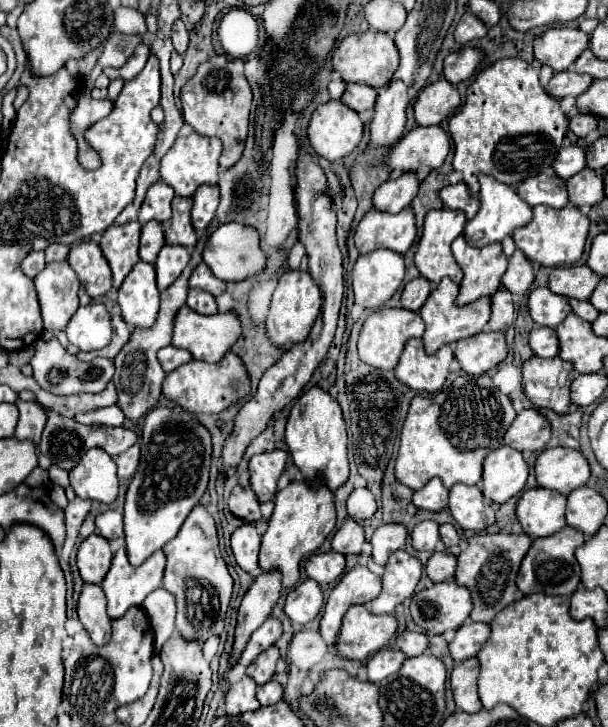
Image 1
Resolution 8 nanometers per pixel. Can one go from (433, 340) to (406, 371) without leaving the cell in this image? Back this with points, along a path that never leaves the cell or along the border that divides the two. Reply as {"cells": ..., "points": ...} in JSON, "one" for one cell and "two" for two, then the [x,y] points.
{"cells":"two","points":[[422,338],[426,353],[428,355],[433,355],[436,351],[438,351],[438,349],[441,349],[444,345],[449,345]]}

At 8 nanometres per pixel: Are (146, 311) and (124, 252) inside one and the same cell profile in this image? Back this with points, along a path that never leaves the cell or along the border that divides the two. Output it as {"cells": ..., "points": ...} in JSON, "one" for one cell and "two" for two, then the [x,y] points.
{"cells":"two","points":[[115,294],[120,289],[128,273],[134,268],[134,265],[141,260]]}

